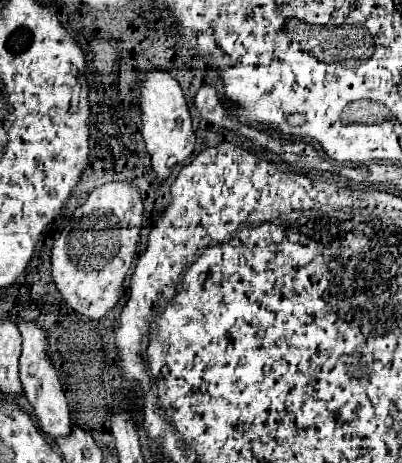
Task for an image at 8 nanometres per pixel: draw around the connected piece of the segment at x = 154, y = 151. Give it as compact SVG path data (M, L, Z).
M148 69L140 81L138 103L142 111L142 137L146 141L146 149L152 155L152 167L158 175L158 181L164 181L172 173L170 167L182 163L194 151L196 137L186 99L178 81L166 69Z

